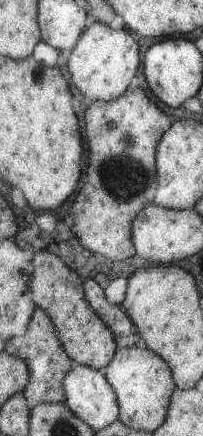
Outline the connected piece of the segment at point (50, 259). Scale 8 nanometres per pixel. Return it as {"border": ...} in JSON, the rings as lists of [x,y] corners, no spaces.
{"border":[[[35,251],[32,253],[31,263],[33,269],[29,284],[32,302],[50,317],[64,352],[74,364],[93,369],[105,367],[112,360],[117,346],[110,329],[85,299],[81,278],[52,252]]]}

